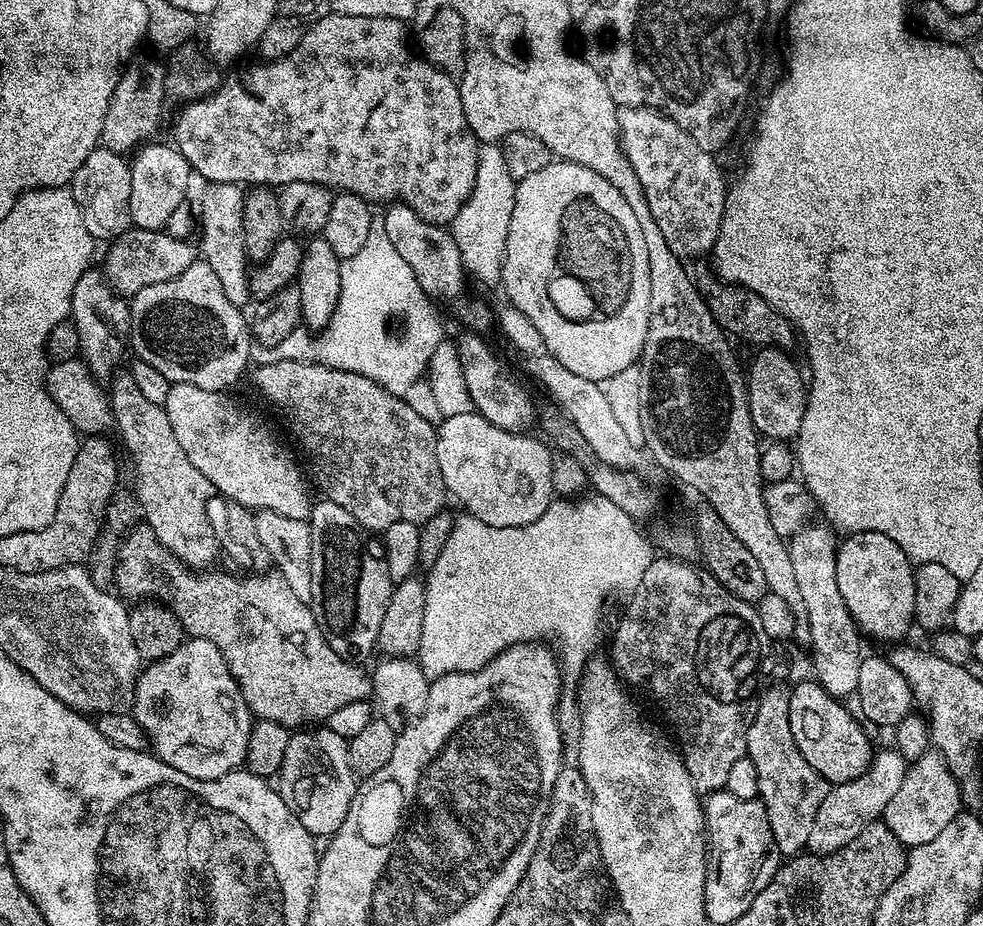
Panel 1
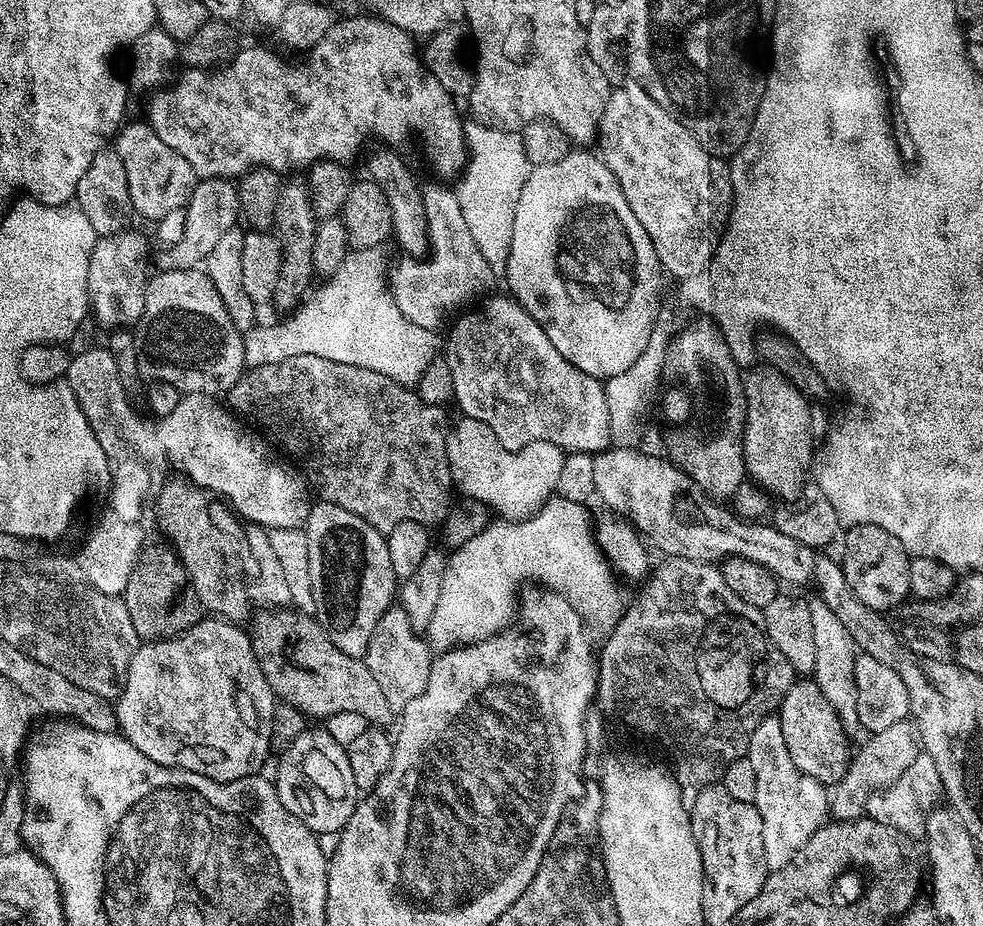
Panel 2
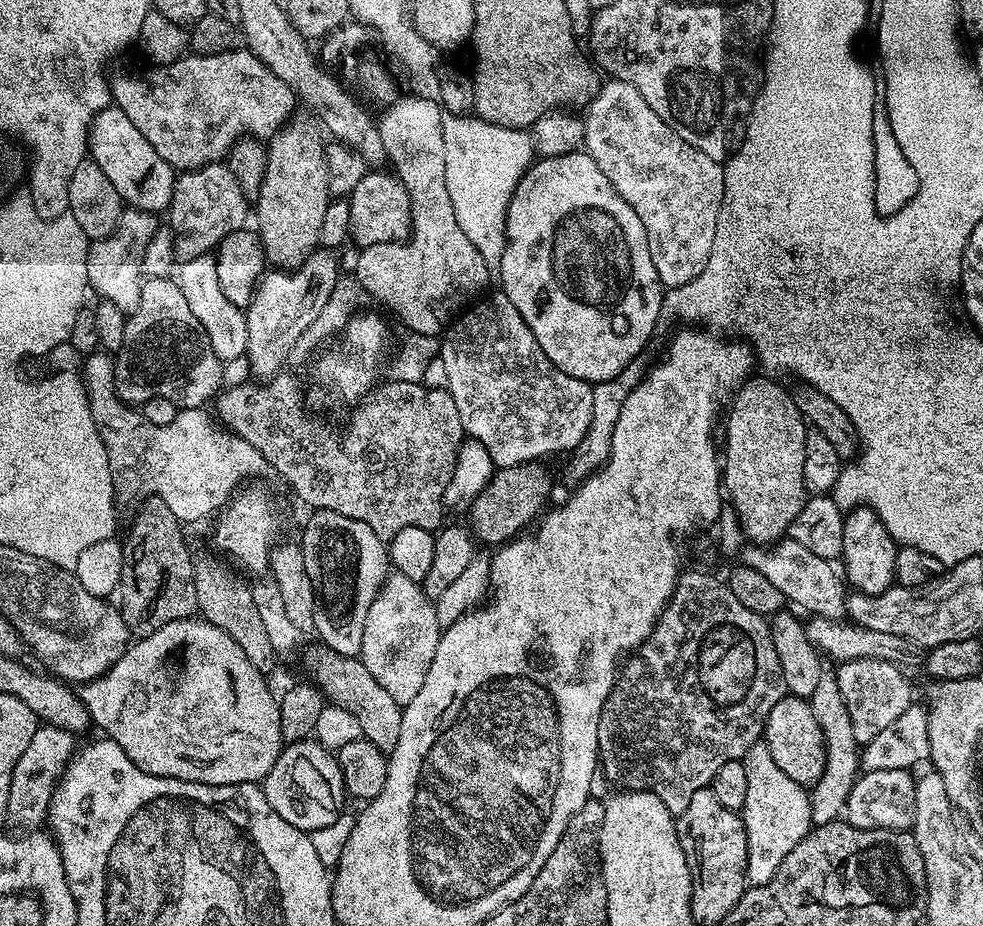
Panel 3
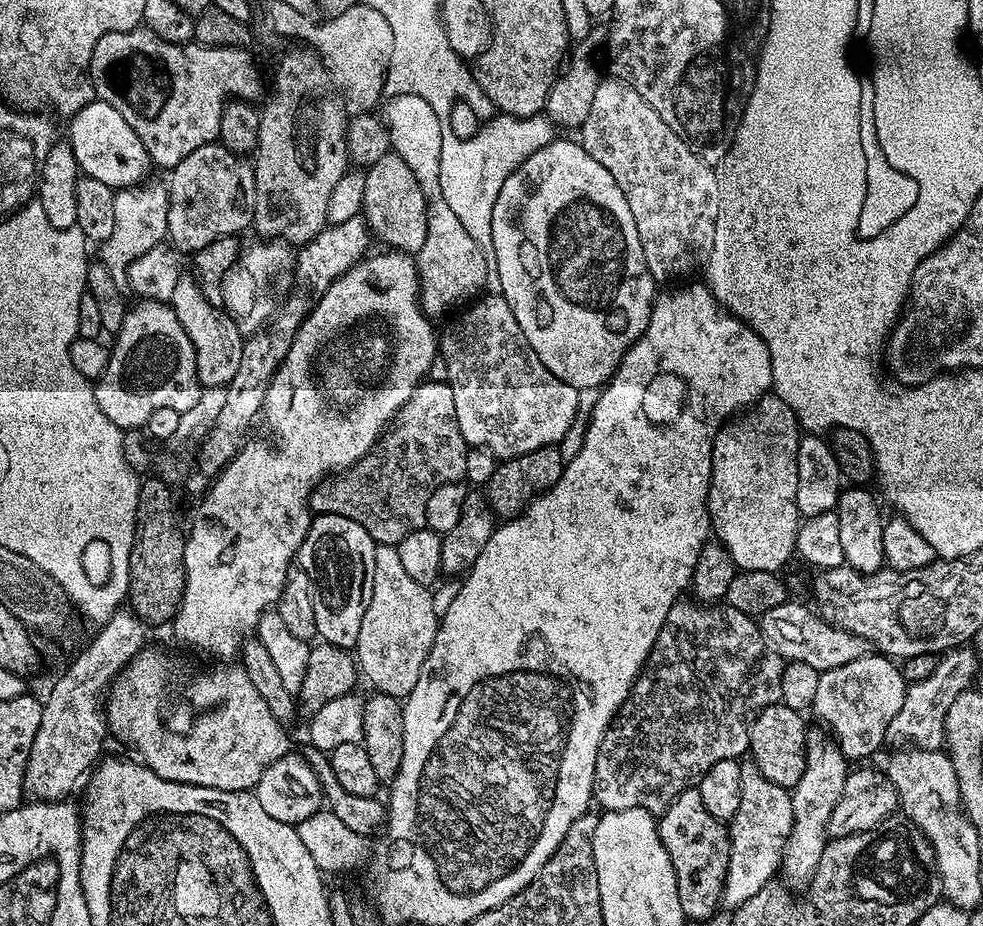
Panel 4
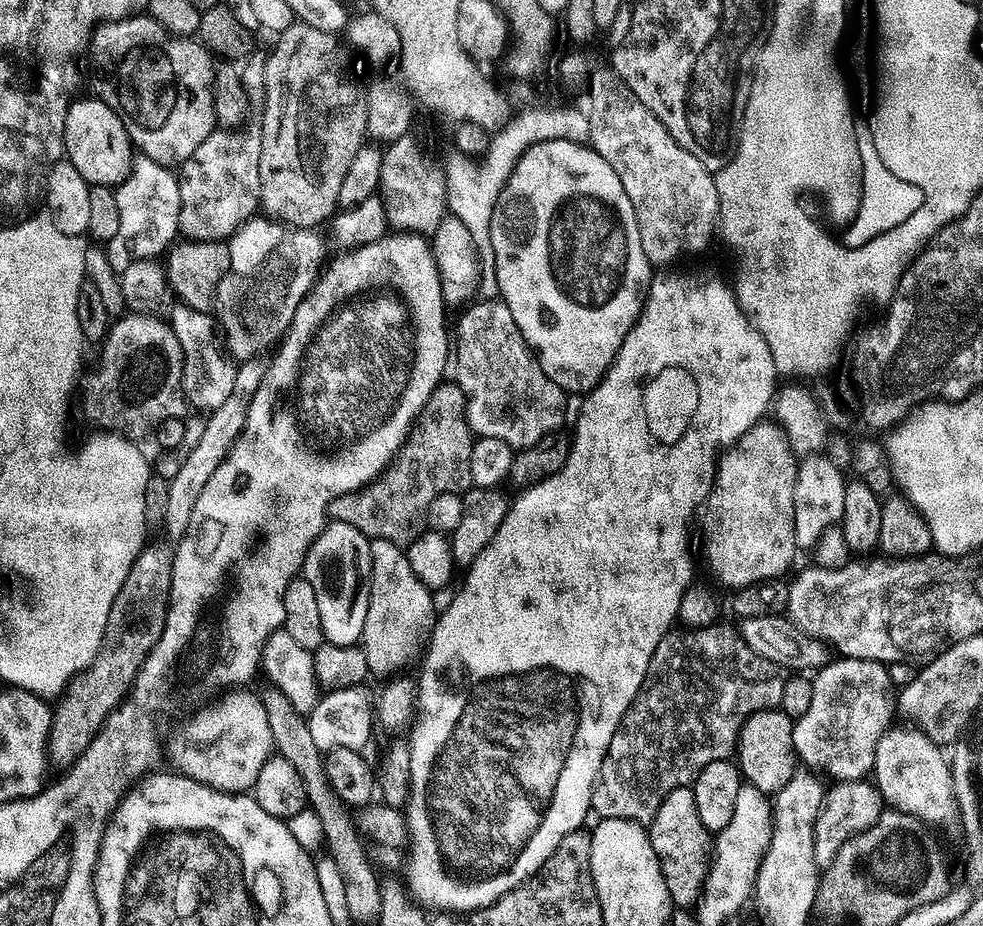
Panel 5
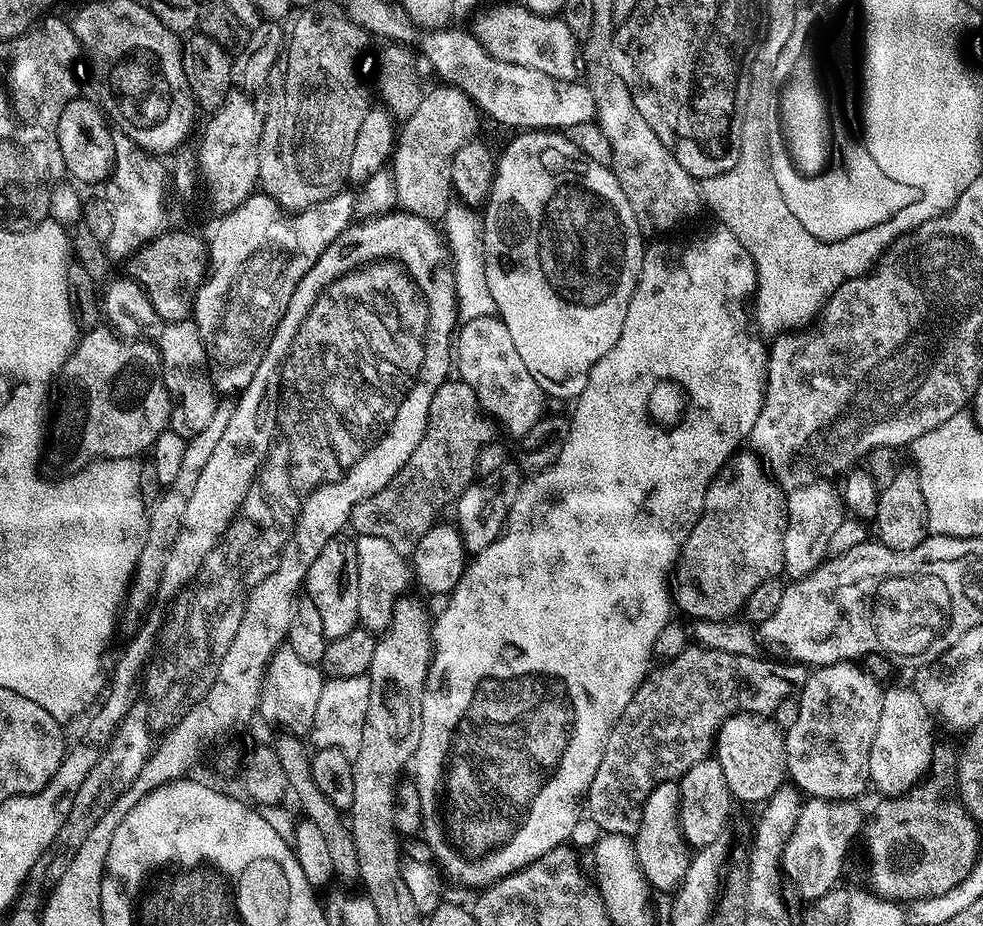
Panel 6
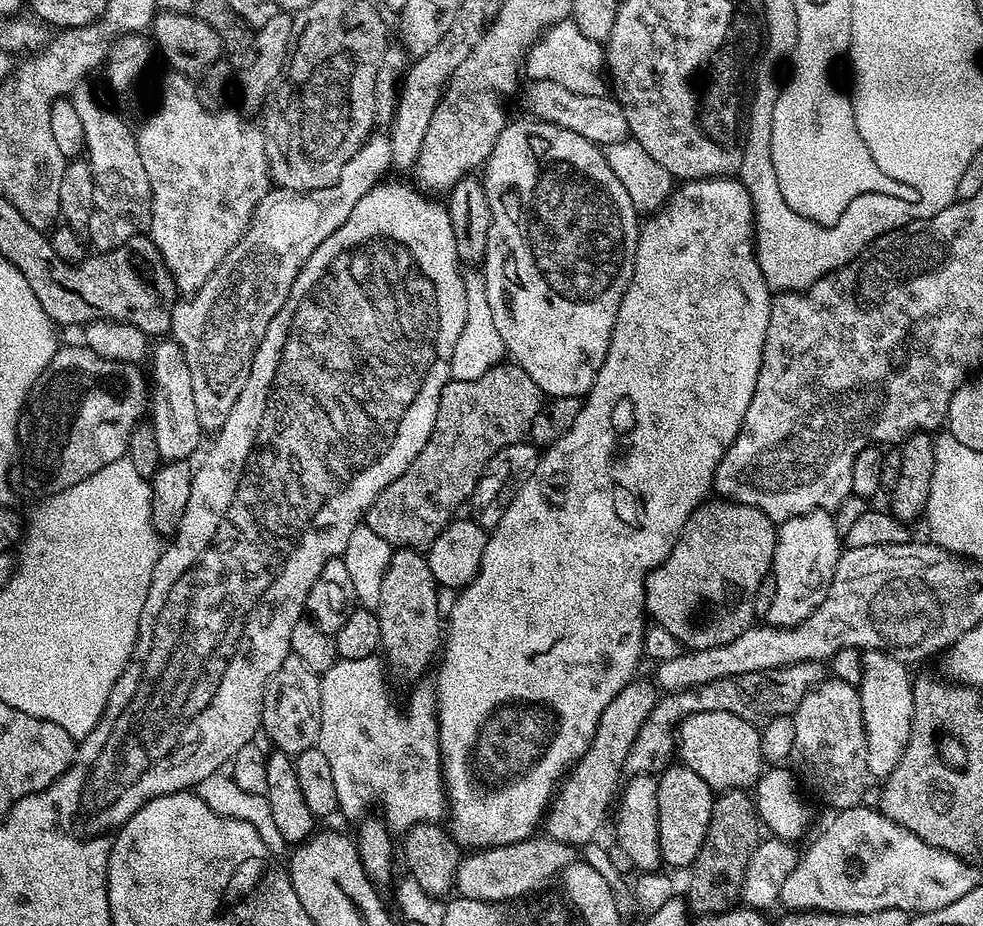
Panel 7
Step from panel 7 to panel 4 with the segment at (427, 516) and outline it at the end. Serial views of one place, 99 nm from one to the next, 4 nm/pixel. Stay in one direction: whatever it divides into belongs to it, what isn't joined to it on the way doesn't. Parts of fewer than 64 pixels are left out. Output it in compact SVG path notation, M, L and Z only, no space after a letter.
M429 379L414 390L414 394L400 407L396 419L381 435L377 445L368 455L363 456L354 467L341 472L329 484L315 489L310 497L313 513L338 514L342 518L350 518L350 522L358 522L366 534L377 544L400 544L406 534L419 528L428 527L426 508L430 496L440 484L463 481L467 474L466 458L470 446L462 438L462 430L458 430L458 418L454 408L454 390L442 380Z

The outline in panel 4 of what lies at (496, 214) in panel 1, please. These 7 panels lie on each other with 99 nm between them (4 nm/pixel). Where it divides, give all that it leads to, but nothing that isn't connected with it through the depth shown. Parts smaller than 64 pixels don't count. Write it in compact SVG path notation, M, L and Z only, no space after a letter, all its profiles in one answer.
M493 115L492 119L481 123L473 137L463 140L451 130L442 134L441 186L447 205L458 214L470 237L480 248L492 247L492 211L506 178L514 174L530 154L554 139L554 125L547 115L506 116Z

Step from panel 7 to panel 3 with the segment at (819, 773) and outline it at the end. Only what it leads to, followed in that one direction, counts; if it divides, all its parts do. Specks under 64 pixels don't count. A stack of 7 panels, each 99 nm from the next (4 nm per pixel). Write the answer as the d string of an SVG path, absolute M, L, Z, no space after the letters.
M872 656L849 658L835 669L838 690L846 702L846 710L850 714L850 726L854 730L857 745L870 743L894 718L906 714L906 710L914 702L912 688L908 680L888 660L875 660Z

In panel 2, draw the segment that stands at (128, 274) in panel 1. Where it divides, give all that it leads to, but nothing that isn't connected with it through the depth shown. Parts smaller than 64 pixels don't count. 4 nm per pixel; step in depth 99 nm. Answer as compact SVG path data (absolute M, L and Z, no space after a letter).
M204 178L192 191L186 207L186 226L182 238L171 241L168 248L160 256L159 267L165 272L170 270L186 270L205 263L214 244L225 239L224 231L238 220L238 201L236 184L228 178Z

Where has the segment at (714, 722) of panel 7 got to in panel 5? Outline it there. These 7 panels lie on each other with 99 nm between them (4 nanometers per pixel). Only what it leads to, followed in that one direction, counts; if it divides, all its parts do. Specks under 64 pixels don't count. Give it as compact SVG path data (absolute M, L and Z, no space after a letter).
M773 710L754 713L740 727L734 760L740 769L741 777L759 792L780 792L782 786L786 786L786 782L790 782L790 778L798 770L798 757L792 737L793 723L785 712Z

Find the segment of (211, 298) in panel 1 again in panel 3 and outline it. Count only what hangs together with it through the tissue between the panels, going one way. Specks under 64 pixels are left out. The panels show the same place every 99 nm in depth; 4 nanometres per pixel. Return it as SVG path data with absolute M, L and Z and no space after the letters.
M152 276L151 278L145 279L142 283L142 298L138 302L138 306L132 313L127 317L127 324L125 326L125 340L124 348L126 352L132 355L132 364L121 364L117 363L115 365L116 371L116 390L124 403L131 406L143 406L149 398L152 396L161 396L162 398L170 398L170 402L174 402L177 409L182 408L198 408L208 403L221 391L222 383L220 384L220 379L223 378L224 372L222 369L222 361L216 357L216 351L210 346L210 338L206 334L206 330L202 322L194 316L194 310L190 308L190 302L186 300L186 294L180 289L179 283L175 279L168 280L172 278L165 278L164 276Z

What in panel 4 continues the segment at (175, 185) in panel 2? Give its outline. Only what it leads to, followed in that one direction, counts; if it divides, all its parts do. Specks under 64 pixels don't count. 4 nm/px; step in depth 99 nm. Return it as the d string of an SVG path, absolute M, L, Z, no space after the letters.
M99 98L87 104L82 110L78 110L71 117L72 140L70 147L76 159L77 169L83 175L98 178L100 182L106 182L114 190L121 188L134 188L145 183L144 176L150 169L148 151L138 138L134 130L130 130L130 122L114 110L106 101Z

